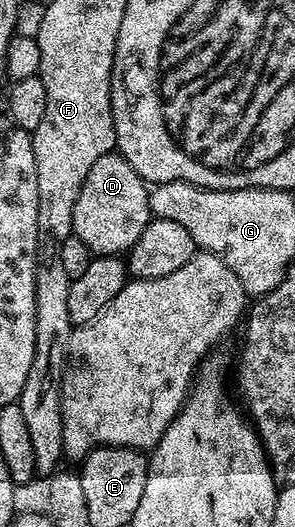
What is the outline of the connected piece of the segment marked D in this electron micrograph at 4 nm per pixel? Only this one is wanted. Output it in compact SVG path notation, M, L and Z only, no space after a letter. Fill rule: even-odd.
M112 154L97 158L93 170L89 170L89 178L81 186L81 194L77 194L77 206L73 206L73 226L71 231L95 256L117 256L131 251L131 247L141 238L141 230L153 219L151 214L151 194L149 185L143 180L125 157Z

